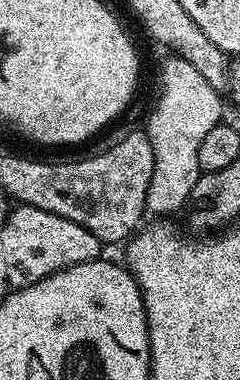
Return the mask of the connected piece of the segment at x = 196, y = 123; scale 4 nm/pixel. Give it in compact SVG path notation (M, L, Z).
M171 55L162 68L162 93L150 112L150 121L144 125L146 137L152 146L152 182L148 182L146 212L154 218L166 218L169 212L181 213L187 207L192 186L196 186L200 170L200 142L212 126L223 119L219 89L213 88L208 78L202 77L192 62L184 62Z

